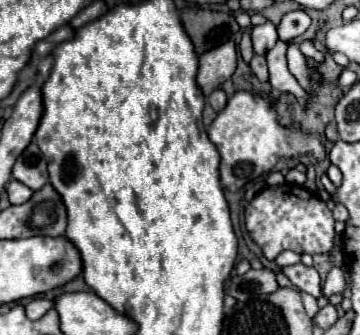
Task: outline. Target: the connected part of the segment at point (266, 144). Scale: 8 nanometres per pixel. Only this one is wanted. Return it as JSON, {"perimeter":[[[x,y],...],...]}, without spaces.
{"perimeter":[[[236,91],[228,99],[228,105],[212,121],[208,137],[220,153],[220,183],[226,191],[238,191],[248,181],[272,171],[278,159],[300,159],[302,155],[312,155],[316,161],[326,159],[320,135],[304,133],[298,125],[294,129],[280,125],[272,103],[250,91]]]}

